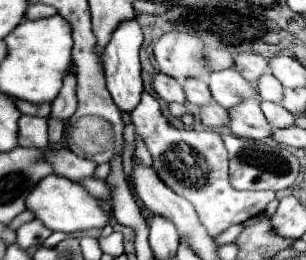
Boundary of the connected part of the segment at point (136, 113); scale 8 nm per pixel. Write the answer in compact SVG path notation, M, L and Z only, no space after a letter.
M143 92L139 106L131 114L135 134L145 142L153 156L153 170L175 194L189 200L199 214L201 224L211 236L219 236L233 224L241 224L265 212L275 192L243 192L235 190L227 174L227 152L223 150L221 134L213 130L175 128L159 108L159 100Z

